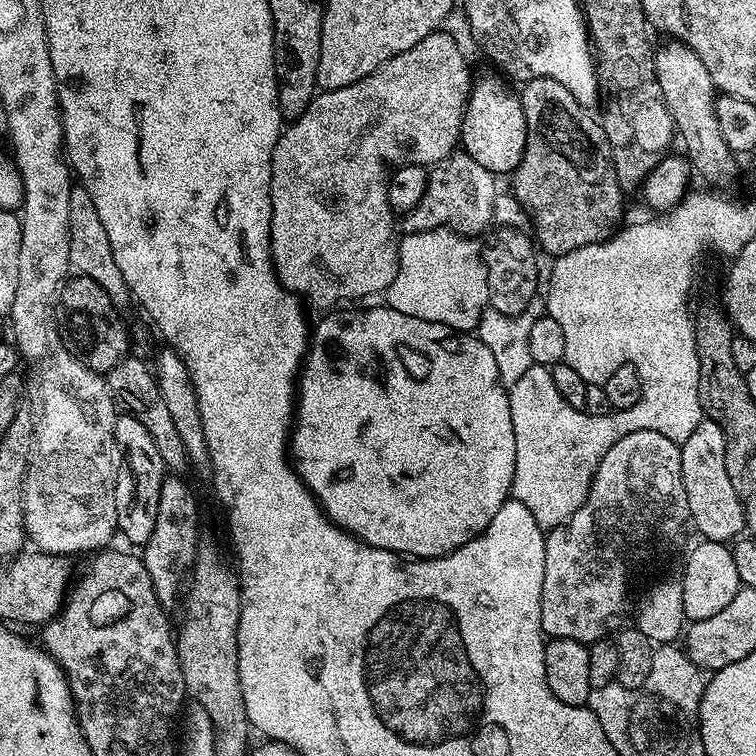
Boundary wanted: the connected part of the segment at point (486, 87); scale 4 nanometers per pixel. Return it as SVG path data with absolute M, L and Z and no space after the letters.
M484 74L473 81L460 127L460 146L493 175L506 176L516 168L524 153L526 118L519 95L506 86L507 81L501 75L494 74Z

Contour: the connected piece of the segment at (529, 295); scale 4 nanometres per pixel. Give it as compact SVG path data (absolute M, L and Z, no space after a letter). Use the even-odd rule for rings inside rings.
M500 226L497 232L485 243L482 248L484 269L488 279L488 307L498 310L498 314L513 316L522 314L532 299L538 296L536 287L541 287L540 268L536 265L538 248L533 237L527 231L516 226ZM528 235L528 236L527 236Z

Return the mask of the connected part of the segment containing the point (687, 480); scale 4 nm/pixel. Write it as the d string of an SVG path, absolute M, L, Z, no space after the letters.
M710 419L701 420L694 434L680 444L680 457L691 523L696 523L703 539L735 541L746 528L744 502L741 493L736 493L739 492L737 484L730 482L730 474L726 474L726 438L720 427Z

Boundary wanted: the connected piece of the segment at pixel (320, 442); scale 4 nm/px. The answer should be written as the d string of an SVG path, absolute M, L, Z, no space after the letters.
M352 306L349 312L340 312L344 310L332 310L324 316L320 321L315 321L314 327L310 332L308 341L308 351L304 354L304 363L301 367L298 377L298 391L296 394L296 407L294 409L294 423L290 433L290 463L300 475L302 483L308 487L314 497L320 504L328 519L336 524L344 532L359 538L362 544L369 544L375 548L382 550L390 550L405 558L427 558L430 556L449 556L455 548L461 548L466 542L470 542L474 537L486 530L486 526L490 526L490 522L494 518L494 514L498 514L498 510L502 510L502 506L512 495L512 483L514 482L514 462L516 461L516 451L514 450L514 422L510 418L510 402L508 401L508 388L500 380L498 374L498 365L494 362L494 354L490 354L490 350L486 350L486 346L482 346L482 342L475 335L467 332L455 332L450 326L442 326L438 322L426 322L422 318L410 318L410 314L398 314L398 310L387 306L381 308L360 308L364 306Z

